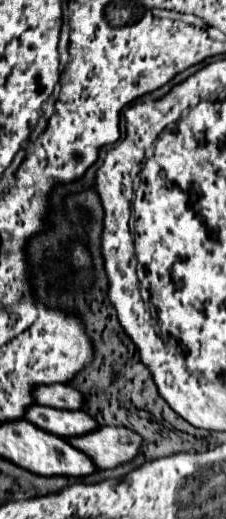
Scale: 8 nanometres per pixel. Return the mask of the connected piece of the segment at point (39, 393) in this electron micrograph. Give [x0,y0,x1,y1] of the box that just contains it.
[35,384,83,410]

